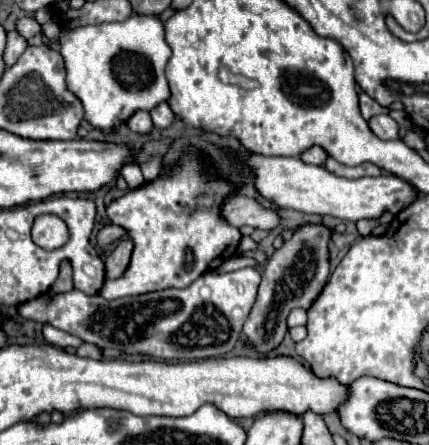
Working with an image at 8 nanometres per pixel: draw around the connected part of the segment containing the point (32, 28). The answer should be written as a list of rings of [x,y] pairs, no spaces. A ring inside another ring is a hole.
[[[24,17],[24,19],[20,19],[20,21],[16,23],[16,31],[18,31],[22,37],[30,39],[30,37],[42,33],[42,27],[40,27],[40,23],[38,23],[34,17]]]

